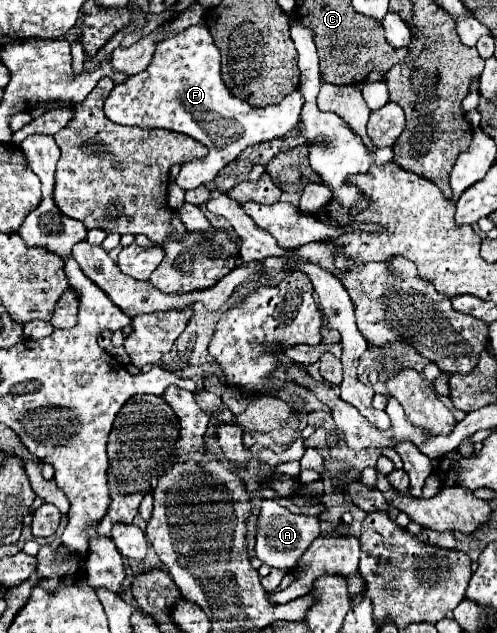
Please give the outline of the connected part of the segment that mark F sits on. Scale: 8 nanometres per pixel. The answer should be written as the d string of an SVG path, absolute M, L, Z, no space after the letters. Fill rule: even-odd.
M197 24L159 42L149 68L111 90L105 100L105 116L123 126L183 132L207 146L209 154L183 164L177 176L177 184L183 190L191 190L211 182L219 170L233 162L247 146L271 142L295 130L301 124L303 104L305 98L299 90L285 96L279 104L263 108L253 108L235 98L221 80L221 54L213 44L209 28Z

